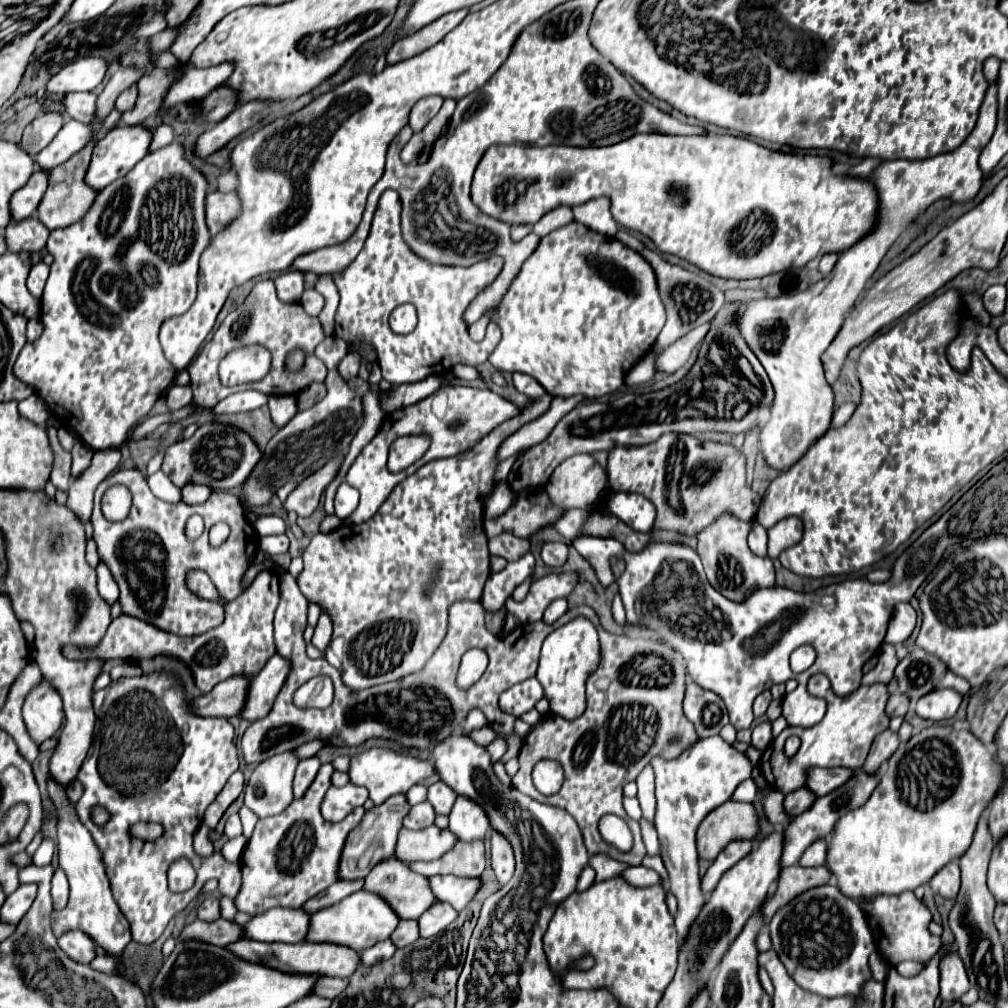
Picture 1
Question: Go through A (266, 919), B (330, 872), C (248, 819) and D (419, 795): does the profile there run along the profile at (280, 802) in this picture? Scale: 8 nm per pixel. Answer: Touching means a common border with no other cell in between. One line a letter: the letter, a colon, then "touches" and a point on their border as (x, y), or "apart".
A: apart
B: touches (278, 813)
C: touches (251, 810)
D: apart

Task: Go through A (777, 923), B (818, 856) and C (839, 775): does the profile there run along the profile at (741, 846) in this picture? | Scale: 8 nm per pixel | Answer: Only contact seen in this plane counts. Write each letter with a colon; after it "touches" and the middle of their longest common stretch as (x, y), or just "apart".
A: apart
B: apart
C: apart

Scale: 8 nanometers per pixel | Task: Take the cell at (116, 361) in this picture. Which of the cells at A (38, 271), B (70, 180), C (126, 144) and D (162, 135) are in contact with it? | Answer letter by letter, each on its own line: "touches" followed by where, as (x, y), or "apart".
A: touches (45, 282)
B: touches (81, 218)
C: touches (126, 173)
D: touches (162, 147)

